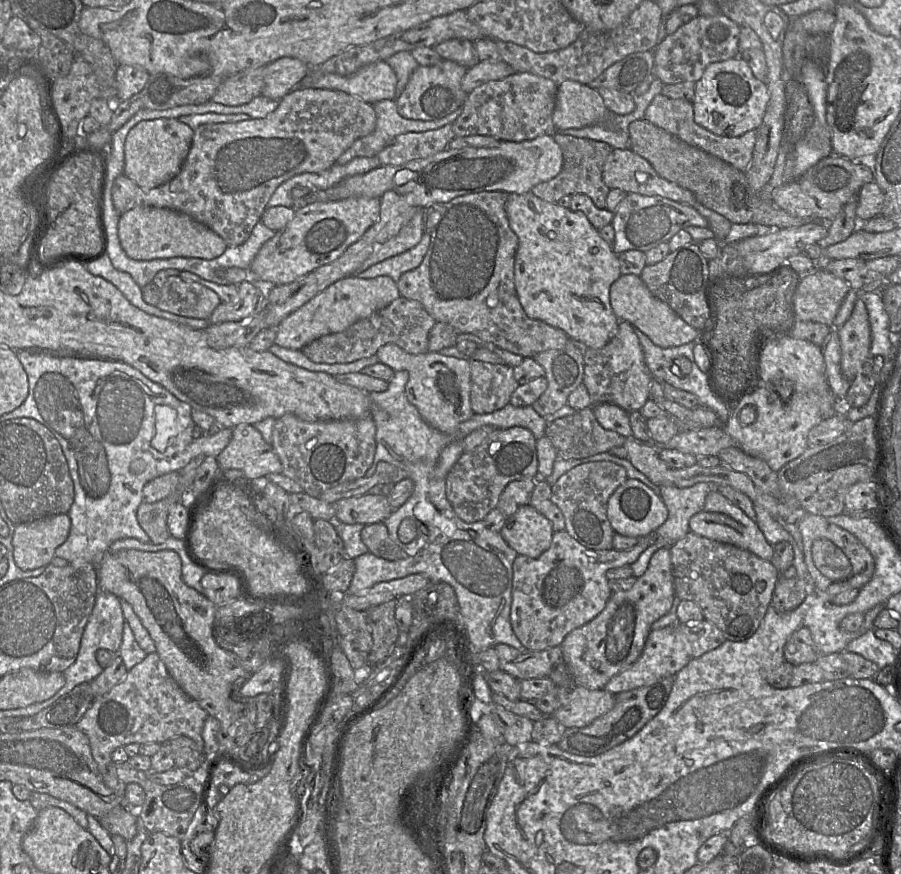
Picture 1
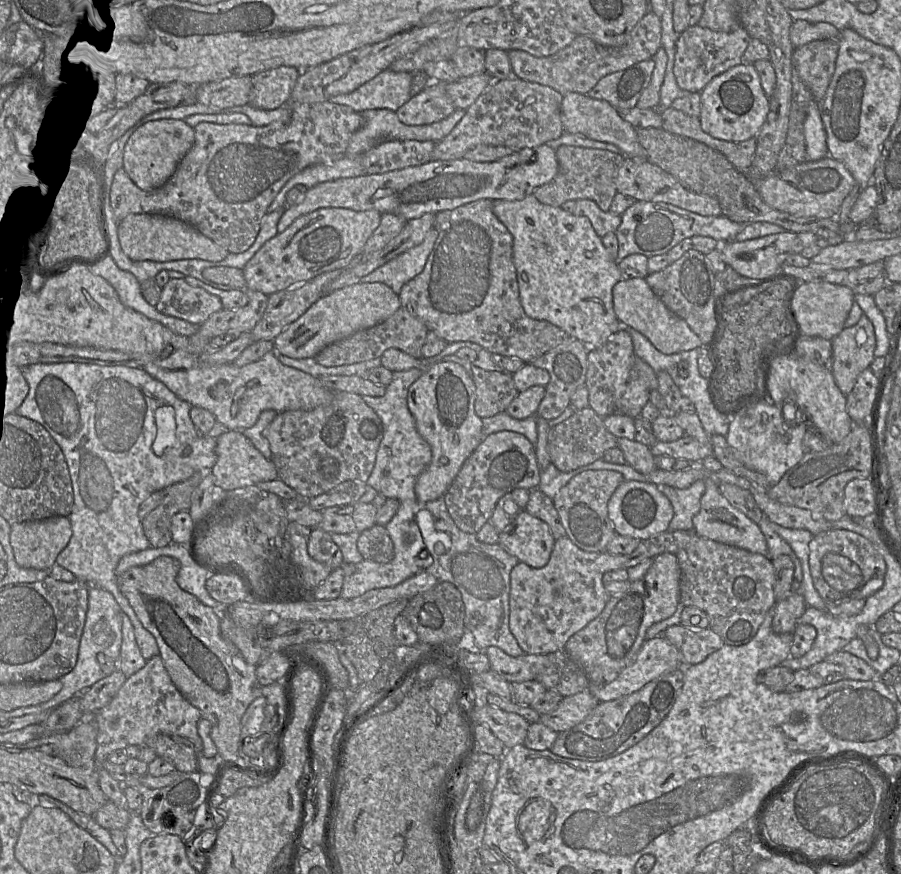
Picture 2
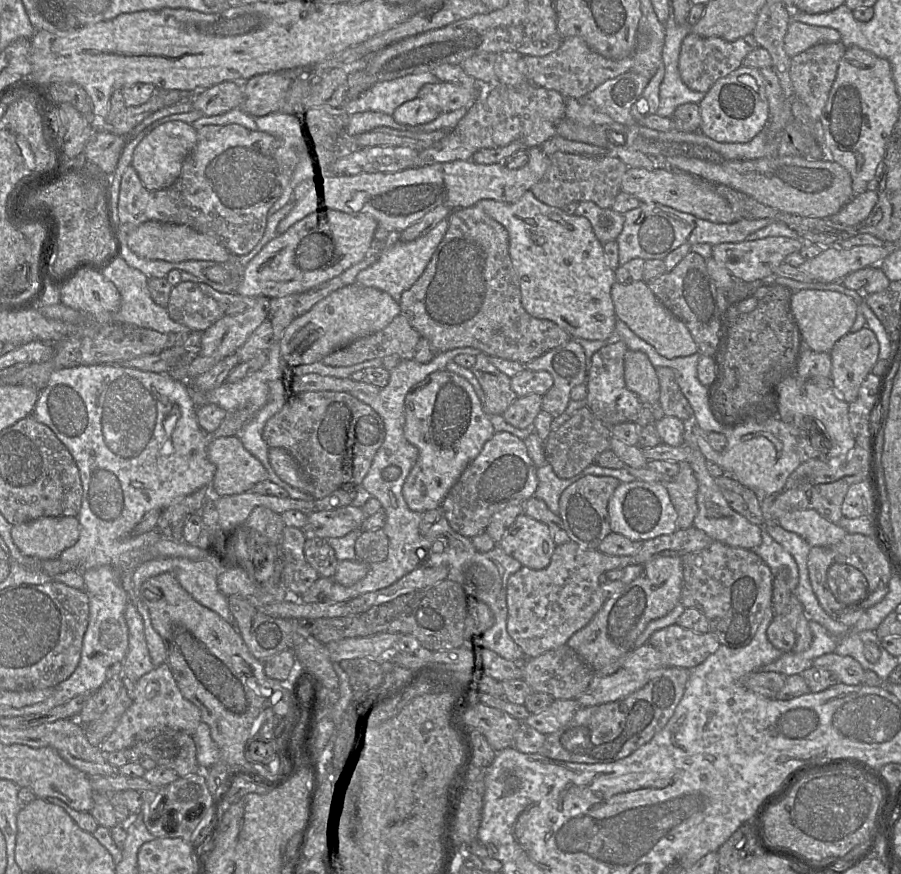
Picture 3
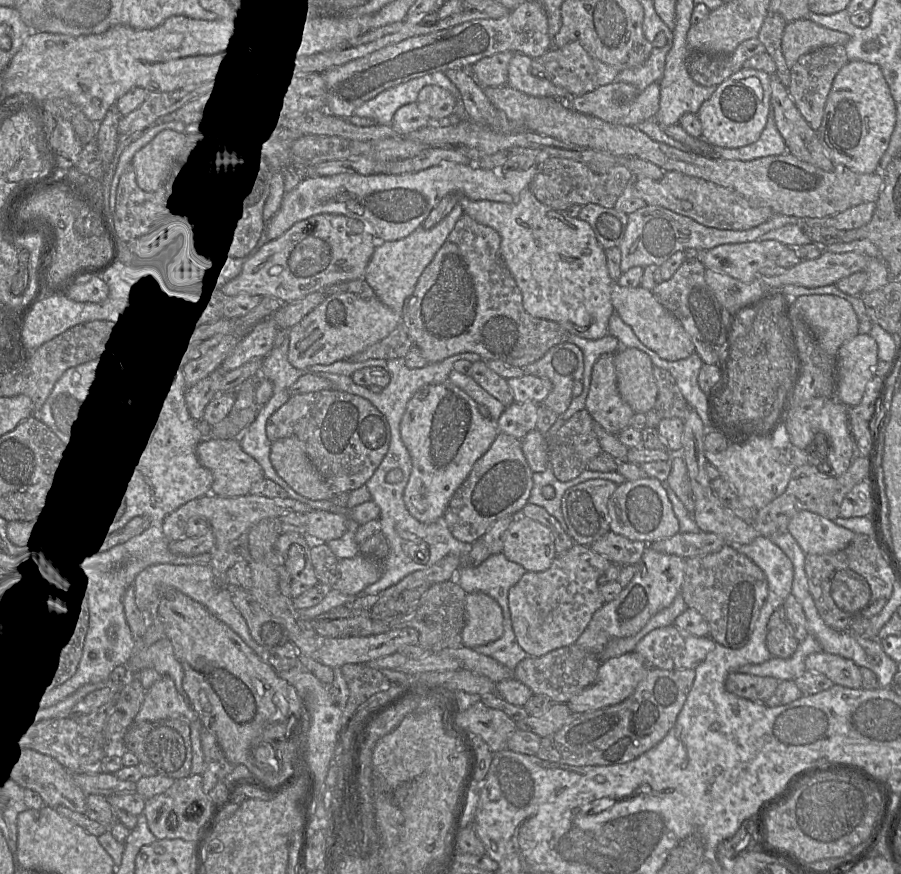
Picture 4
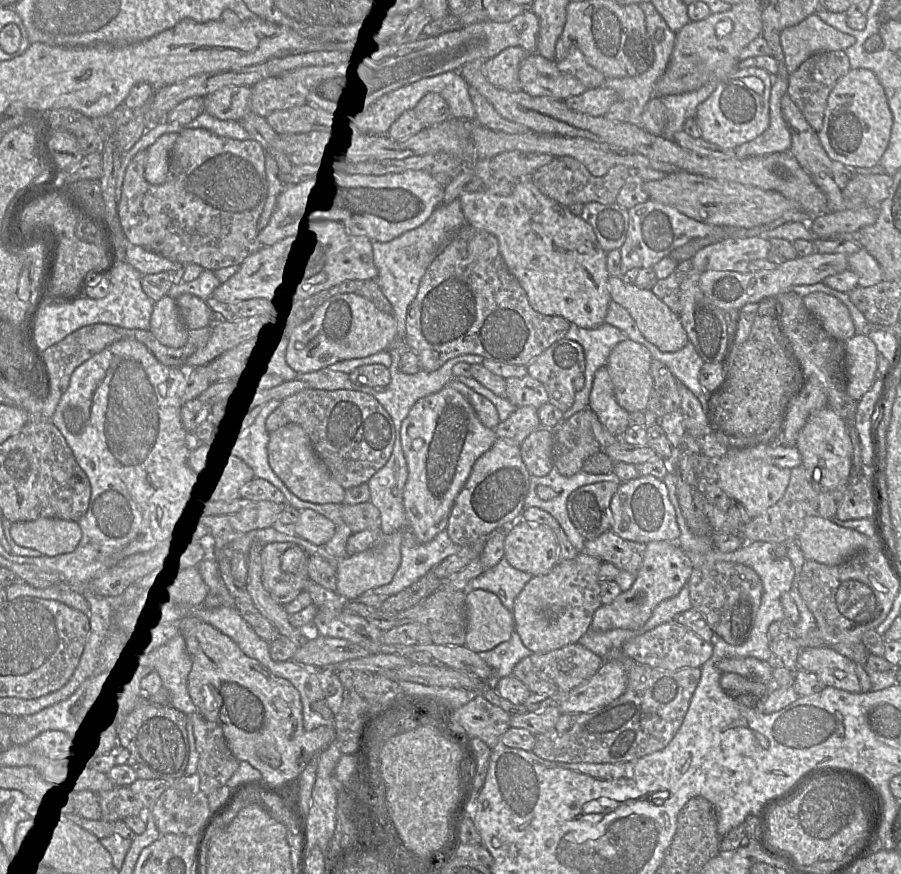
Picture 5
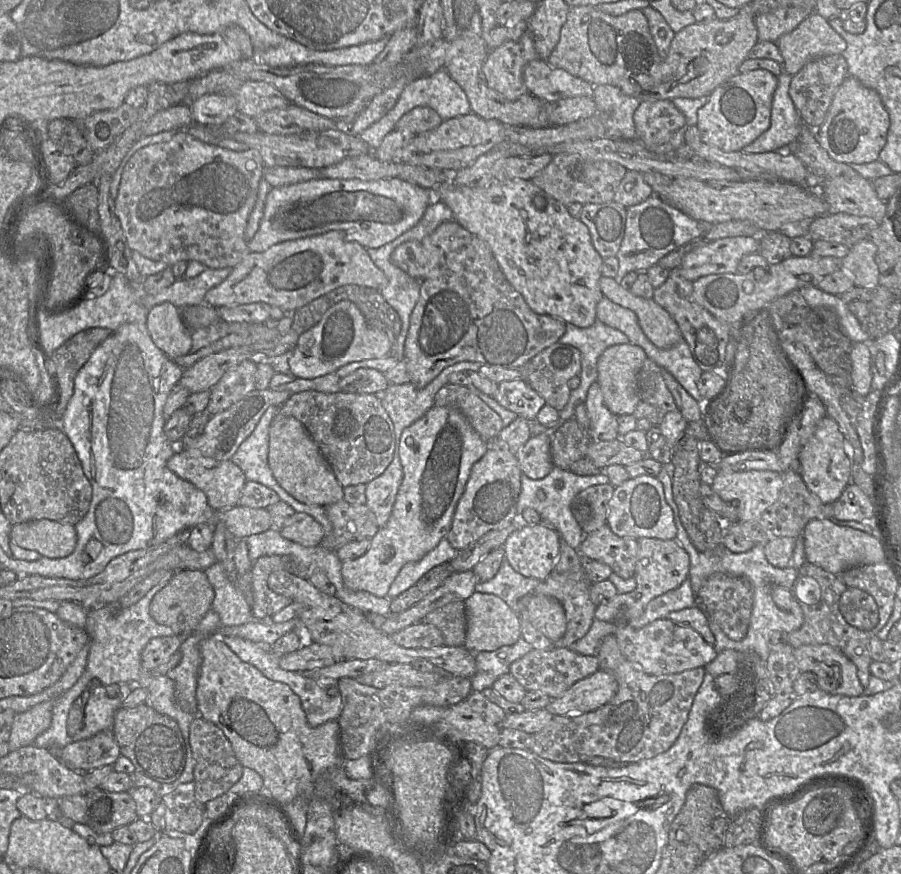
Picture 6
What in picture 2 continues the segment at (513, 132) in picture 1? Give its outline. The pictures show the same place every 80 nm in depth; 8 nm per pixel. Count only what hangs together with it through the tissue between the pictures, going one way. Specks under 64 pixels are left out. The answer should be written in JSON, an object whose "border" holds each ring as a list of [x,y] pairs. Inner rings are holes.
{"border":[[[517,77],[503,80],[494,80],[489,87],[466,109],[465,115],[443,139],[435,142],[430,160],[455,160],[464,157],[464,154],[482,144],[506,146],[516,150],[535,148],[559,138],[564,132],[561,122],[561,104],[563,95],[551,87],[529,82]]]}

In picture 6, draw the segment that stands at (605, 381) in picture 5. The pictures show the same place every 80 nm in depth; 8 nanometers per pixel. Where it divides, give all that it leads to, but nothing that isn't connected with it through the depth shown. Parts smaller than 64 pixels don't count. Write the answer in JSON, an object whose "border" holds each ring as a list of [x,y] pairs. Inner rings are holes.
{"border":[[[597,381],[589,387],[585,405],[590,419],[591,440],[608,441],[619,437],[617,416],[606,407]]]}

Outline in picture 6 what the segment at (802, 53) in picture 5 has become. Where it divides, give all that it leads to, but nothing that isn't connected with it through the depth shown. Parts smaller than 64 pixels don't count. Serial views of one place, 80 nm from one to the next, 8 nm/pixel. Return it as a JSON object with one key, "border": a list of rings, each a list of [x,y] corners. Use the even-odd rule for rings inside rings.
{"border":[[[816,12],[792,32],[781,36],[776,45],[784,59],[783,72],[791,76],[796,75],[809,61],[842,54],[847,47],[846,41]]]}

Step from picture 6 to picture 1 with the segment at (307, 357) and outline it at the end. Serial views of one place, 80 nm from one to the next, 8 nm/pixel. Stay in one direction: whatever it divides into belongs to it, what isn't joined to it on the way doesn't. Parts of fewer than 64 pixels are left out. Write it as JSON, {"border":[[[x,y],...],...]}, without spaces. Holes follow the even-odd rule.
{"border":[[[355,275],[344,277],[282,320],[276,328],[274,344],[291,350],[301,350],[319,337],[346,330],[399,297],[397,282],[388,276],[372,279],[362,279]]]}

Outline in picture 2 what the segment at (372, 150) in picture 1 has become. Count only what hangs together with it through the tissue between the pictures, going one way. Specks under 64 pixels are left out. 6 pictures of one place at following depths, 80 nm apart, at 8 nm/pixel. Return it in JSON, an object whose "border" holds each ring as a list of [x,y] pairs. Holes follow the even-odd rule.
{"border":[[[457,108],[446,118],[423,125],[407,125],[399,120],[396,113],[389,109],[371,109],[360,112],[364,123],[354,132],[348,146],[345,150],[345,155],[348,157],[359,157],[368,150],[381,145],[383,142],[389,140],[431,140],[438,142],[448,135],[456,124],[462,119],[466,113],[466,109]]]}

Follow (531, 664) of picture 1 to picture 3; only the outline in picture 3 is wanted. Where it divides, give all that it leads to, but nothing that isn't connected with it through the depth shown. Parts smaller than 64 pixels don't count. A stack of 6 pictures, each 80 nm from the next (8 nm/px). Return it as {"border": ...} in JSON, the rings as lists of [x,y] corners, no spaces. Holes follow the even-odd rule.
{"border":[[[474,648],[477,668],[498,681],[507,681],[523,678],[523,669],[528,658],[510,661],[490,649]]]}

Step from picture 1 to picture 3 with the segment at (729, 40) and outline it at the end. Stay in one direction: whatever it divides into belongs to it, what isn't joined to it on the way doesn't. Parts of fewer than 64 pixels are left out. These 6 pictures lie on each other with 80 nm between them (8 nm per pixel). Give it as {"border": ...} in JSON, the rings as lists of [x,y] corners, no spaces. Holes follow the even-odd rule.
{"border":[[[690,31],[681,44],[678,64],[681,79],[689,89],[706,93],[717,80],[742,66],[744,58],[757,47],[752,35],[726,41],[720,37],[704,38]]]}

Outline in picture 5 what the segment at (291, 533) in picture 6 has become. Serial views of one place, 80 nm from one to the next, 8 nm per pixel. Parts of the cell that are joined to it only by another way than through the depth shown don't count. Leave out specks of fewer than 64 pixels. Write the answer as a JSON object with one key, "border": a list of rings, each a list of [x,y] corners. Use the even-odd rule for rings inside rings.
{"border":[[[311,509],[299,511],[298,520],[293,526],[295,534],[314,545],[326,545],[335,534],[335,524]]]}

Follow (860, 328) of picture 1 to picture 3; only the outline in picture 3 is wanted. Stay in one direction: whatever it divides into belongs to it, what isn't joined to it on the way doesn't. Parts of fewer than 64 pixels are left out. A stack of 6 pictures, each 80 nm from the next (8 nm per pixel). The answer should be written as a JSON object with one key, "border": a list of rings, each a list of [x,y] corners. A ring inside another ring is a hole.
{"border":[[[867,326],[857,332],[847,333],[832,347],[830,351],[832,361],[831,385],[848,404],[856,400],[862,382],[872,371],[877,360],[879,360],[878,352],[879,343],[877,338]]]}

